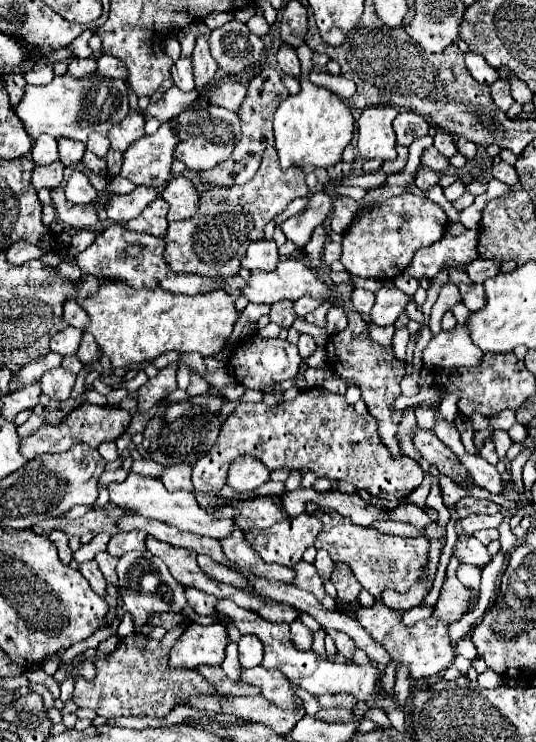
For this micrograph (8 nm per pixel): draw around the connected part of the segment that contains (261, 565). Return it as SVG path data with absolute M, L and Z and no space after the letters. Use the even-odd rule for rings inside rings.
M235 527L235 531L229 537L221 539L221 547L223 547L225 559L229 563L233 563L241 571L253 573L255 577L265 577L265 579L283 581L283 583L289 583L293 577L293 569L265 563L259 557L259 553L255 553L255 549L251 549L251 543L245 539L245 533L239 527Z

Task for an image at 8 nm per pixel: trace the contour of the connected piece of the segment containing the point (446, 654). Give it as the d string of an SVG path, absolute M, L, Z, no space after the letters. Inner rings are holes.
M381 599L373 607L355 609L355 617L361 623L361 627L387 649L387 653L391 655L391 659L395 663L409 665L413 679L435 677L435 675L439 675L439 671L447 669L455 659L455 649L447 635L447 623L443 623L443 621L427 619L427 621L419 621L411 627L405 627L401 623L401 611L393 611L393 609L385 607L381 603Z

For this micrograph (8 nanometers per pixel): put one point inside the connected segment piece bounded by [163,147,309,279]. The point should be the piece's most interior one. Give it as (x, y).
(228, 219)

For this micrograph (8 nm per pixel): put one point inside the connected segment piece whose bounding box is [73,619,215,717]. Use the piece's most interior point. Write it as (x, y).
(135, 679)

